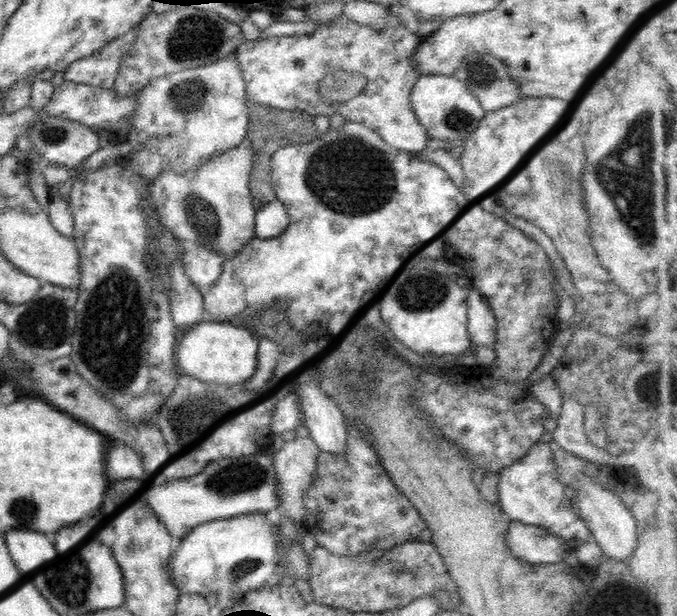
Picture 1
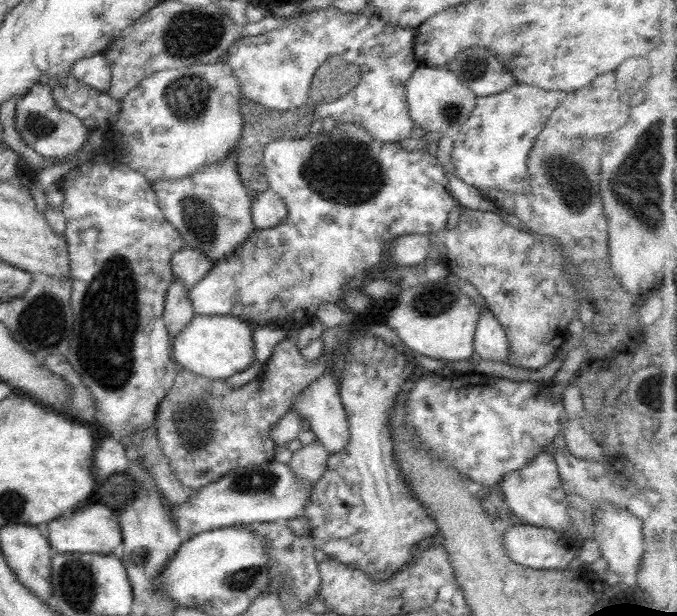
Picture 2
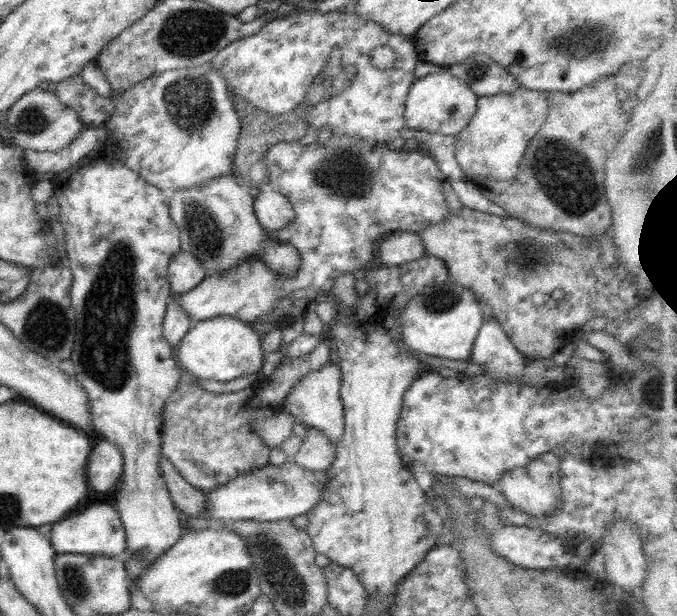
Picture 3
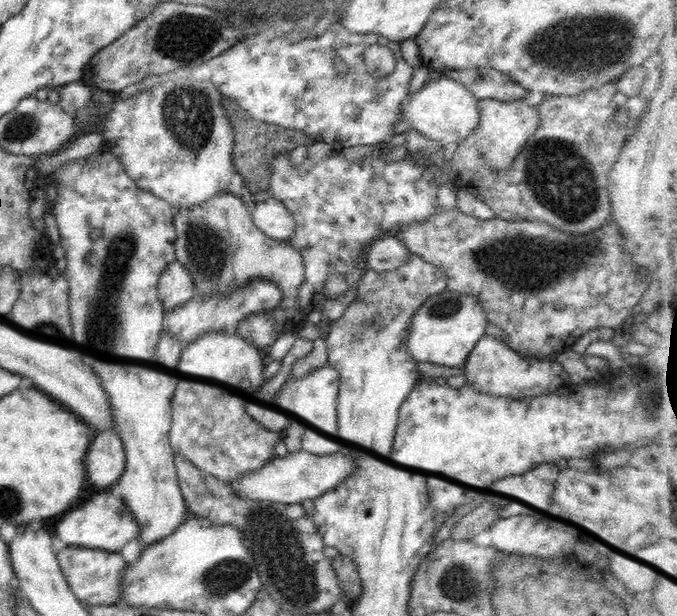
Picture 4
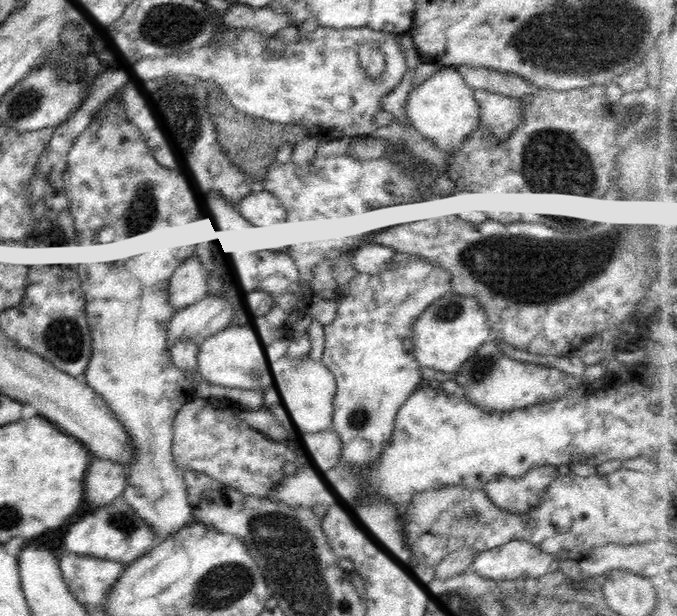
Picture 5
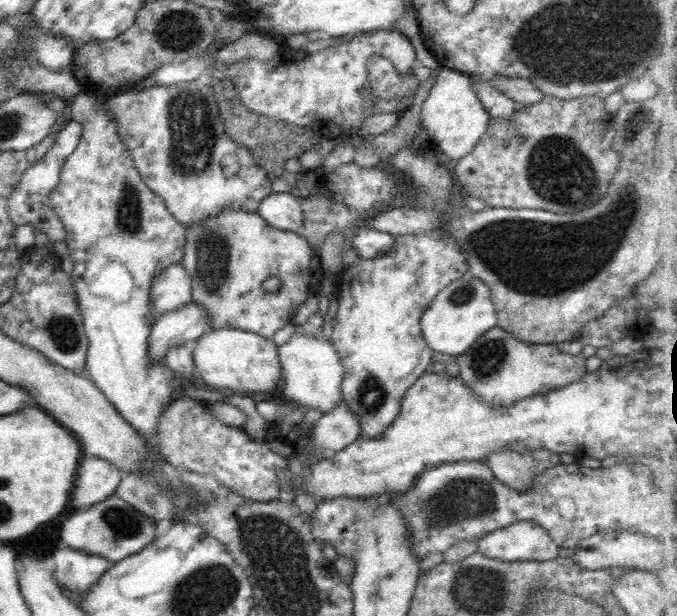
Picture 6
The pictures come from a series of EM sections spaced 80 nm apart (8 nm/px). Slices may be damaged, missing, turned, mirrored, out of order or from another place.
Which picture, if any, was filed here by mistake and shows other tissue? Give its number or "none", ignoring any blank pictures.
none

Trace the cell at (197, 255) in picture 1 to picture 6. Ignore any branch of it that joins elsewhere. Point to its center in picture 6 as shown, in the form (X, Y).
(171, 290)

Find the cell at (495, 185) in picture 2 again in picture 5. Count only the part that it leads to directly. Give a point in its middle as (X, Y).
(498, 114)

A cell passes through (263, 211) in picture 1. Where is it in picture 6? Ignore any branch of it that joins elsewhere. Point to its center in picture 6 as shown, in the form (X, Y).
(280, 211)

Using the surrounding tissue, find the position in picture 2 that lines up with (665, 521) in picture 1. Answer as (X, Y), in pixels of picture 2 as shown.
(668, 524)

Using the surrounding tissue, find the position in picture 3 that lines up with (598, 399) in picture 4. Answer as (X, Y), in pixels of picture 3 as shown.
(600, 394)

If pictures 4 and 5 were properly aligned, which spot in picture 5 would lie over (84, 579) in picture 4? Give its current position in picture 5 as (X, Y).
(88, 588)

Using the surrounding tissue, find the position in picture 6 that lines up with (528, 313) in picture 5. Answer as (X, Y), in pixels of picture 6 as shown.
(532, 300)

